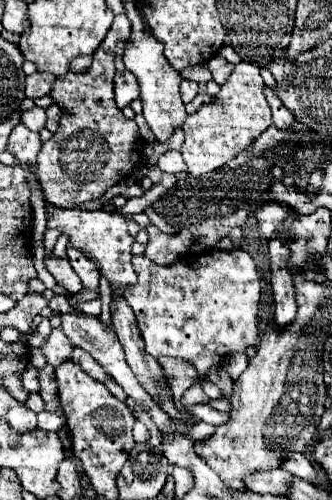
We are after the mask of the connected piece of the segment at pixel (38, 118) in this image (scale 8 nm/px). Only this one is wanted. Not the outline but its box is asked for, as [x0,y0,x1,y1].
[21,107,45,133]

